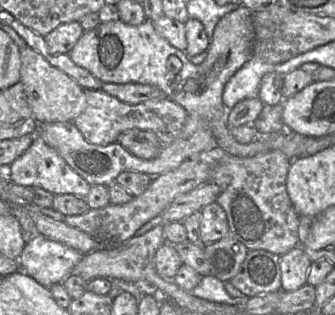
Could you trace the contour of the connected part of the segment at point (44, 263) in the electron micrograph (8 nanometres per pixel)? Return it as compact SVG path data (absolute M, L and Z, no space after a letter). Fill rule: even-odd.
M39 234L26 243L18 262L21 271L50 288L62 284L83 256L79 251Z

